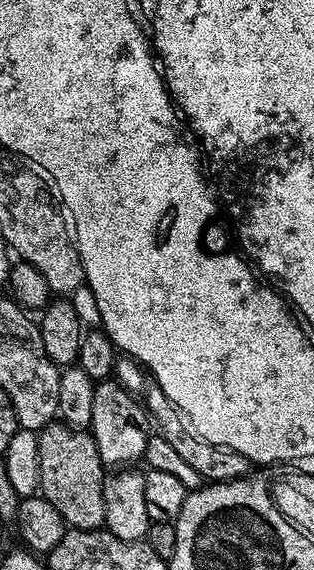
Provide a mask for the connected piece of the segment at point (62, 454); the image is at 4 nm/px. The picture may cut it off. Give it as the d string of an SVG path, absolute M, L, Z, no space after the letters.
M52 421L38 431L39 482L38 489L64 520L68 527L93 530L104 525L103 484L105 467L99 461L95 440L90 433L74 429L62 421Z

